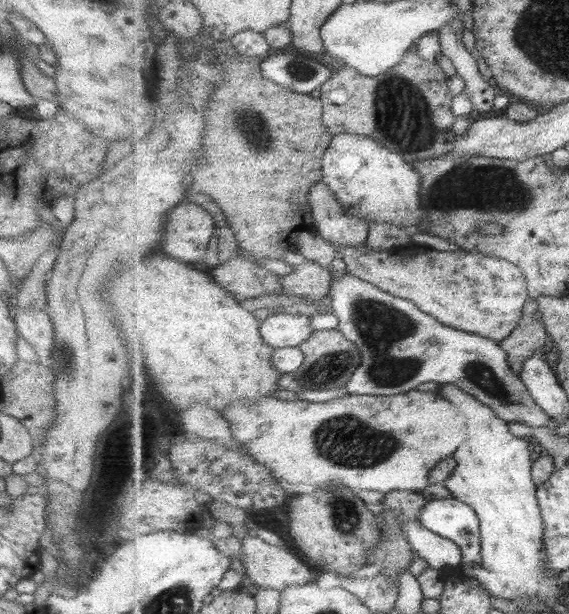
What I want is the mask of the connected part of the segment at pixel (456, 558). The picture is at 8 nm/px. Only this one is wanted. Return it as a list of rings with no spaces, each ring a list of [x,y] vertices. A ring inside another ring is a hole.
[[[407,521],[403,529],[413,550],[438,572],[441,572],[442,568],[459,566],[462,562],[463,553],[456,542],[426,529],[420,521]]]

